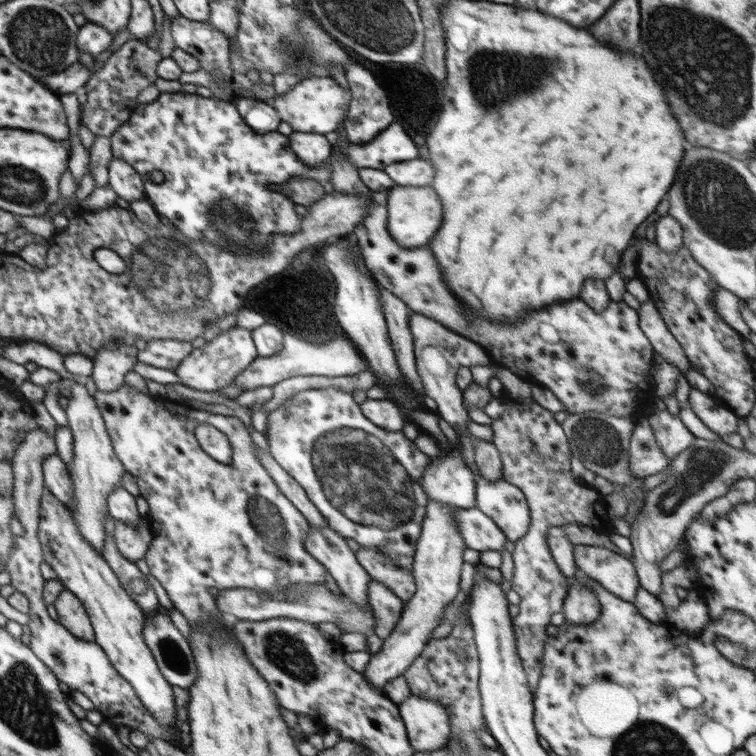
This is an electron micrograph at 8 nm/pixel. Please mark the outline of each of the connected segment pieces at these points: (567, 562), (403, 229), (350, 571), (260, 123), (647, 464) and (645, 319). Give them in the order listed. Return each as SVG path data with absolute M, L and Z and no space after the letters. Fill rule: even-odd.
M560 526L550 527L546 533L547 545L558 568L566 577L574 577L577 569L574 554L574 544L566 538L564 529Z
M395 185L387 191L387 204L387 229L391 237L405 249L428 246L442 222L442 204L438 194L430 186L406 188Z
M311 526L309 533L305 538L305 549L314 557L326 570L330 572L332 578L336 580L336 584L345 596L352 599L352 603L358 607L368 607L368 583L371 576L366 569L358 562L355 552L353 552L346 543L346 538L340 536L335 530L329 526L319 528L319 526Z
M244 97L237 99L234 103L244 123L250 126L258 134L277 131L280 126L280 115L278 111L268 102Z
M648 417L637 419L629 442L630 471L639 479L645 479L663 471L670 460L660 450Z
M648 299L641 304L641 307L637 310L639 326L642 333L652 344L653 351L658 353L664 361L678 367L685 375L691 363L688 361L682 345L675 340L666 324L664 324L664 319L655 303L656 301Z

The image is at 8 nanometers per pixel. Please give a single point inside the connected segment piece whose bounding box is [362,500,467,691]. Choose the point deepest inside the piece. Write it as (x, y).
(437, 565)

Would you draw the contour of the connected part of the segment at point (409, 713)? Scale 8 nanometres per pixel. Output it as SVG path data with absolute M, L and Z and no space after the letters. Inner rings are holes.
M411 694L398 706L414 750L432 752L447 744L452 736L449 714L437 700Z

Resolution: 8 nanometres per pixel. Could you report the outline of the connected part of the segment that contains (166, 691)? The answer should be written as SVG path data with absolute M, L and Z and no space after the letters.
M47 489L41 496L37 535L44 560L56 571L65 588L73 592L86 609L95 632L96 644L102 647L116 672L132 685L141 704L156 722L160 722L164 728L173 728L177 724L175 694L144 640L144 612L129 597L102 554L84 540L68 507Z

